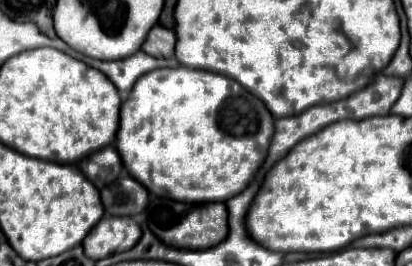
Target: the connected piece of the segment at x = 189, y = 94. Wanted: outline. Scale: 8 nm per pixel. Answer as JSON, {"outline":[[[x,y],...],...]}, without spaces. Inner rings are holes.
{"outline":[[[177,67],[177,69],[155,69],[147,75],[143,75],[135,83],[135,87],[131,91],[131,97],[121,107],[121,123],[119,123],[115,147],[117,147],[117,151],[123,159],[125,169],[131,173],[131,177],[139,179],[139,183],[143,183],[151,193],[155,193],[159,197],[169,197],[169,199],[175,199],[175,201],[183,201],[183,203],[211,203],[211,201],[227,201],[227,199],[239,195],[255,179],[257,171],[265,163],[267,147],[271,145],[271,133],[275,133],[275,117],[271,115],[271,111],[267,111],[267,107],[261,99],[257,99],[255,95],[245,91],[237,81],[233,81],[225,75],[219,75],[219,73],[211,73],[211,71]]]}

